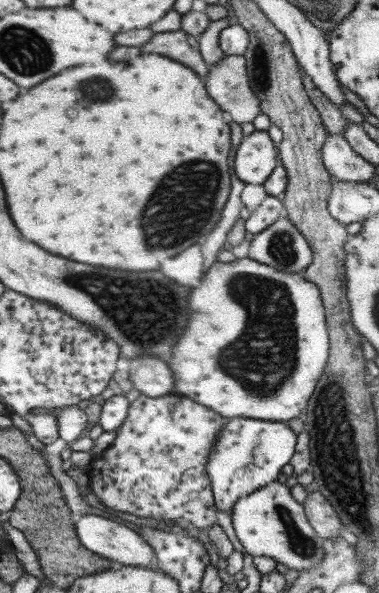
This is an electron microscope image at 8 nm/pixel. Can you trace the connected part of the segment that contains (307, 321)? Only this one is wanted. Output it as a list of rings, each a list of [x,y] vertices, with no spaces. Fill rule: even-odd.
[[[247,256],[237,258],[229,264],[223,264],[219,260],[215,262],[211,268],[203,272],[201,284],[195,286],[189,296],[191,296],[189,298],[191,322],[189,322],[189,328],[181,334],[179,342],[175,342],[175,346],[171,348],[171,359],[167,362],[175,380],[176,393],[213,409],[226,419],[251,418],[287,423],[304,413],[329,358],[329,333],[327,332],[326,312],[319,287],[313,282],[305,280],[299,273],[283,272],[283,270],[269,266],[269,264],[261,264],[257,260],[251,260]]]

